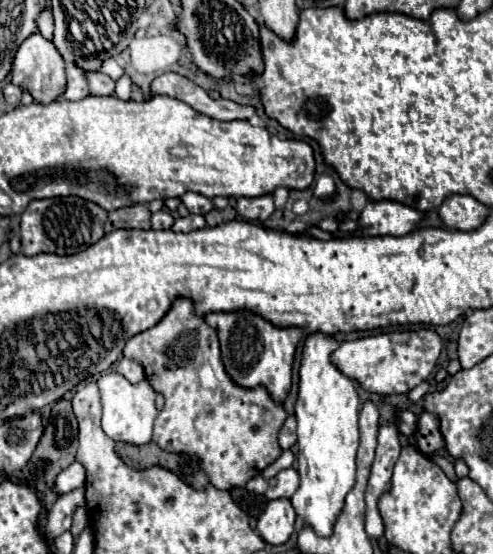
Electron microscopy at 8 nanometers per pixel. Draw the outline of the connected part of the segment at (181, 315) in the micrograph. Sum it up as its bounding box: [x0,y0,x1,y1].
[123,299,287,489]

